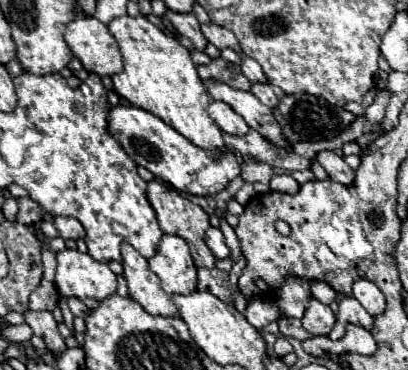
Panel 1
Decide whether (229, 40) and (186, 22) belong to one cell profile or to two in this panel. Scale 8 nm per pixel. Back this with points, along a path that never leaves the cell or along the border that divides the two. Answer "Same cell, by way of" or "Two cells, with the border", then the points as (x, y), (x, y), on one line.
Two cells, with the border (192, 12), (199, 20), (201, 31), (209, 40), (209, 43)

